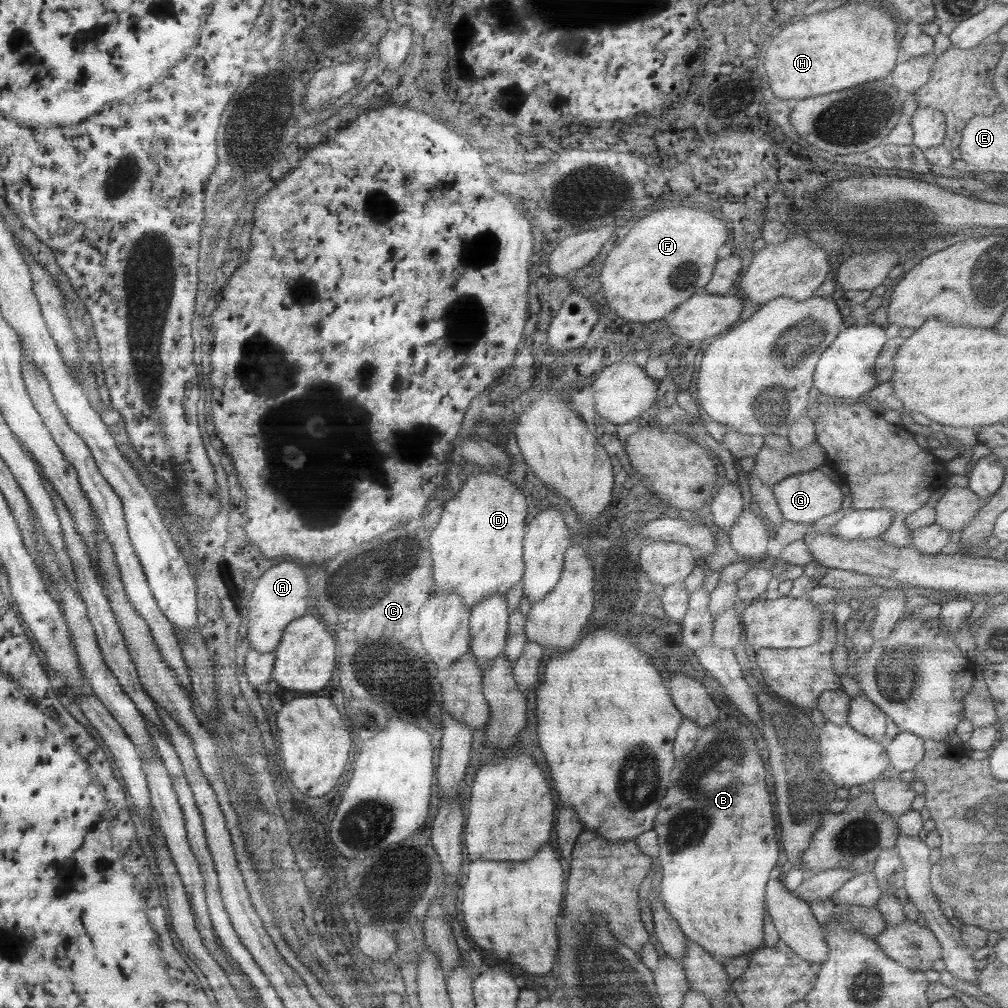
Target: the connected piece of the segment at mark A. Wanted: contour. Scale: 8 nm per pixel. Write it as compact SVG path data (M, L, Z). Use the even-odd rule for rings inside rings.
M281 562L277 566L267 568L265 574L257 580L251 592L251 600L248 601L245 634L250 648L260 653L271 652L277 646L279 636L282 635L287 623L305 614L307 608L305 596L307 596L307 582L299 566L291 562Z

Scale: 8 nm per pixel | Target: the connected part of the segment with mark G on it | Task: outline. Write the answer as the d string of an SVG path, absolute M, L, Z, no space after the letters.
M816 469L777 481L771 487L771 492L775 497L780 516L797 527L802 524L811 525L819 518L839 511L841 499L844 497L844 493L841 493L841 486L837 486L823 472Z

